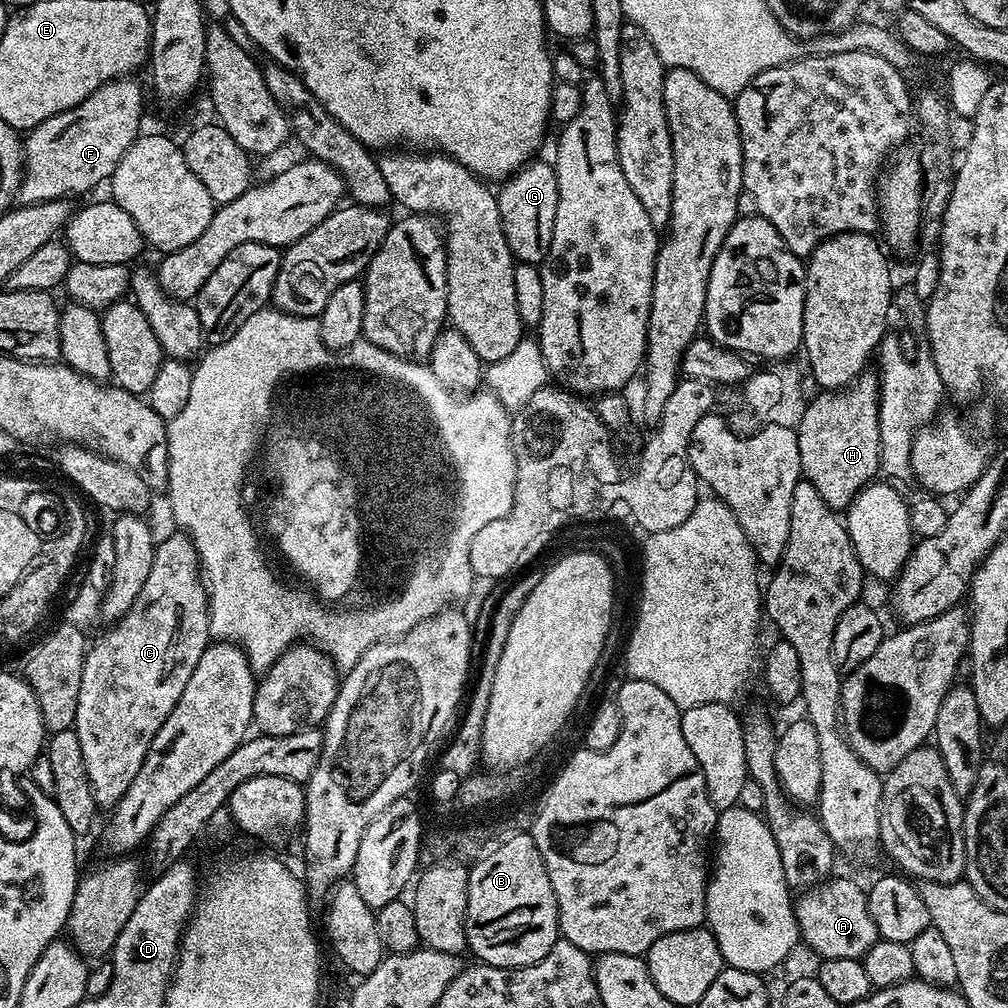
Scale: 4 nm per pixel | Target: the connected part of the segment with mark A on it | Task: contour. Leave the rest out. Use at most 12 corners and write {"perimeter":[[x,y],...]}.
{"perimeter":[[829,879],[795,901],[817,957],[860,960],[878,939],[865,889]]}

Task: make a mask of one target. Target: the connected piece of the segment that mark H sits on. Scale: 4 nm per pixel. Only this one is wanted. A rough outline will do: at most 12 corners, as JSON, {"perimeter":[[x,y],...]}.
{"perimeter":[[879,377],[821,392],[801,475],[837,510],[880,469]]}

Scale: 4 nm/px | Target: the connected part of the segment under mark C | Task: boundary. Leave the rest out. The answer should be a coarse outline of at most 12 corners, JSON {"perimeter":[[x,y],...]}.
{"perimeter":[[183,531],[84,654],[74,731],[115,808],[212,638]]}

